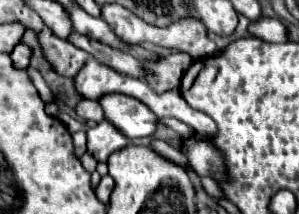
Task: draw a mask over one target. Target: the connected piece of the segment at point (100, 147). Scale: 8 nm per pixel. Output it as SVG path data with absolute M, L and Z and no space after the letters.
M104 120L88 128L86 136L88 136L88 154L92 154L98 162L106 162L112 152L130 144L130 140L124 138L124 134L120 134L110 122Z

